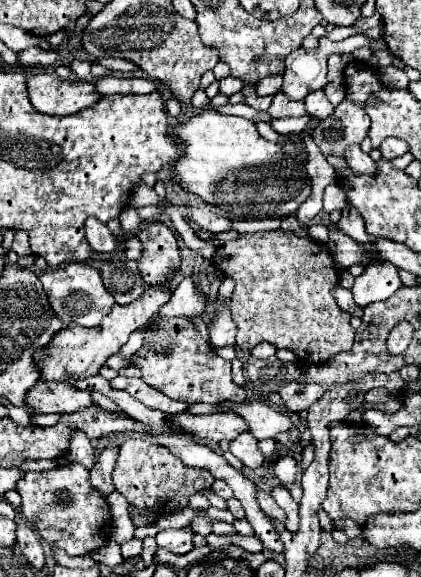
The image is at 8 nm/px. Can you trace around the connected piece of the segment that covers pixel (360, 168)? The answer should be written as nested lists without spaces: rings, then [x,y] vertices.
[[[353,146],[353,150],[349,150],[349,154],[345,154],[345,160],[349,164],[349,168],[353,170],[353,174],[361,176],[361,174],[373,174],[377,172],[377,164],[373,162],[373,158],[365,152],[361,152],[359,146]]]

